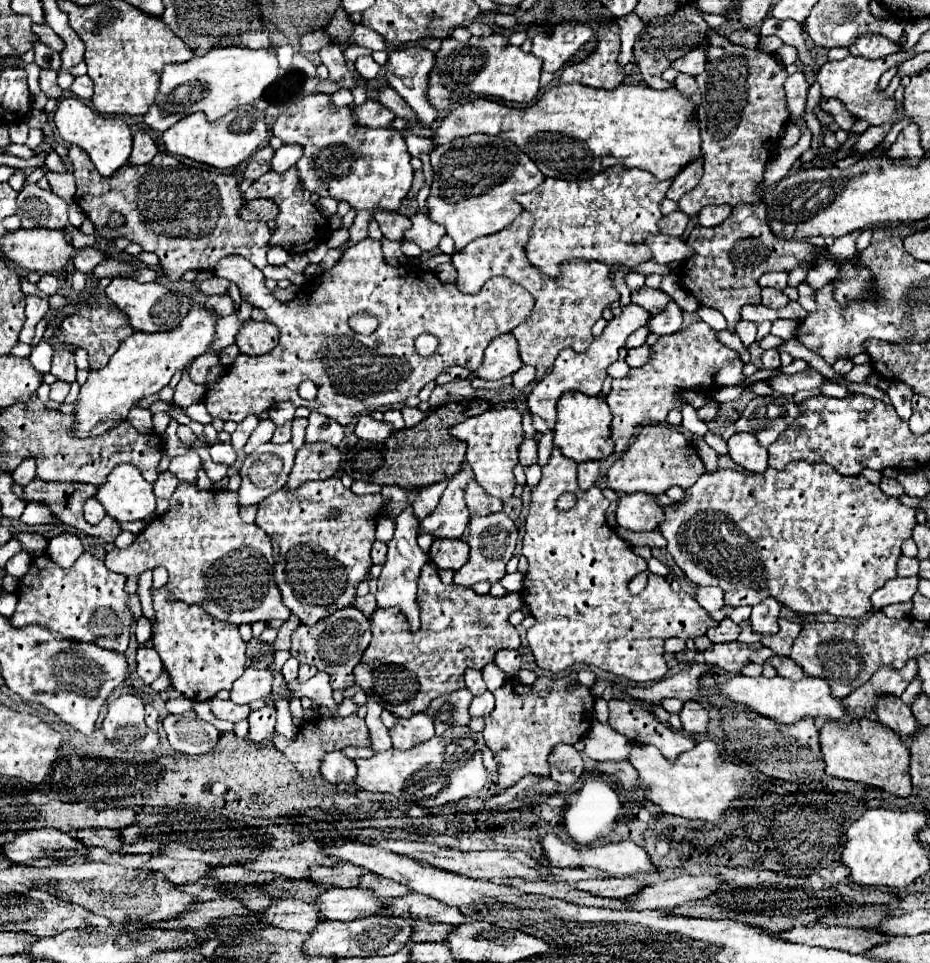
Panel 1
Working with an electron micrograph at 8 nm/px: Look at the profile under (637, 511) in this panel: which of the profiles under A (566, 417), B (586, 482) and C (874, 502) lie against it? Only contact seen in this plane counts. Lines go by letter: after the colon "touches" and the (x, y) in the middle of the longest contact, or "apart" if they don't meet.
A: apart
B: apart
C: touches (662, 517)

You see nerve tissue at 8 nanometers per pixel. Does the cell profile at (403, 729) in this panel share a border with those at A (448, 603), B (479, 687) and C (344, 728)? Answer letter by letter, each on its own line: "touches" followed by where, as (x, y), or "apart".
A: touches (412, 714)
B: apart
C: apart

